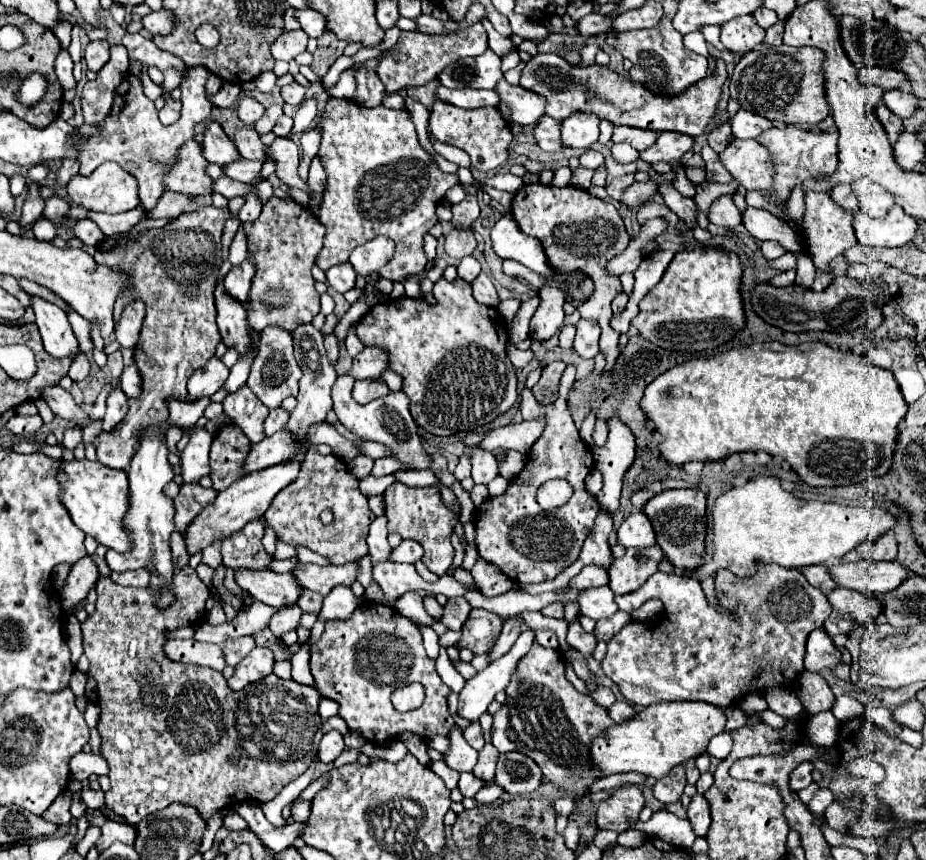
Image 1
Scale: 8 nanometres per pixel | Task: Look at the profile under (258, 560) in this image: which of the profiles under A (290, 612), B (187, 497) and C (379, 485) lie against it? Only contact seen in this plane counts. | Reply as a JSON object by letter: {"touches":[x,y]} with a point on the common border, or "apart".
{"A":"apart","B":"apart","C":"apart"}

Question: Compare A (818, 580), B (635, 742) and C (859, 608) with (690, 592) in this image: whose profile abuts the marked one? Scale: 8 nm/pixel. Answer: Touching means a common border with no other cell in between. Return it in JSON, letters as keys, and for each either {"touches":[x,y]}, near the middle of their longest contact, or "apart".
{"A":{"touches":[810,583]},"B":{"touches":[686,701]},"C":{"touches":[828,613]}}

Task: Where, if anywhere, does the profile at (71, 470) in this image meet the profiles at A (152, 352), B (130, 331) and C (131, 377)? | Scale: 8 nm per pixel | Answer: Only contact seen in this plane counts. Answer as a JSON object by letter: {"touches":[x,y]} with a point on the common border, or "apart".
{"A":{"touches":[110,466]},"B":"apart","C":"apart"}

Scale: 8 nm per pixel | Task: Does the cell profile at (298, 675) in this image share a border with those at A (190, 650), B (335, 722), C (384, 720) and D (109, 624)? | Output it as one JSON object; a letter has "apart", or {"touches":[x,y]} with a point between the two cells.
{"A":"apart","B":"apart","C":{"touches":[309,664]},"D":{"touches":[302,684]}}

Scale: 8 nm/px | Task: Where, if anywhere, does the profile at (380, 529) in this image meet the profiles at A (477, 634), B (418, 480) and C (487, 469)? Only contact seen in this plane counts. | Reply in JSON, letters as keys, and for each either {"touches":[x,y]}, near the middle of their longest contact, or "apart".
{"A":"apart","B":"apart","C":"apart"}

